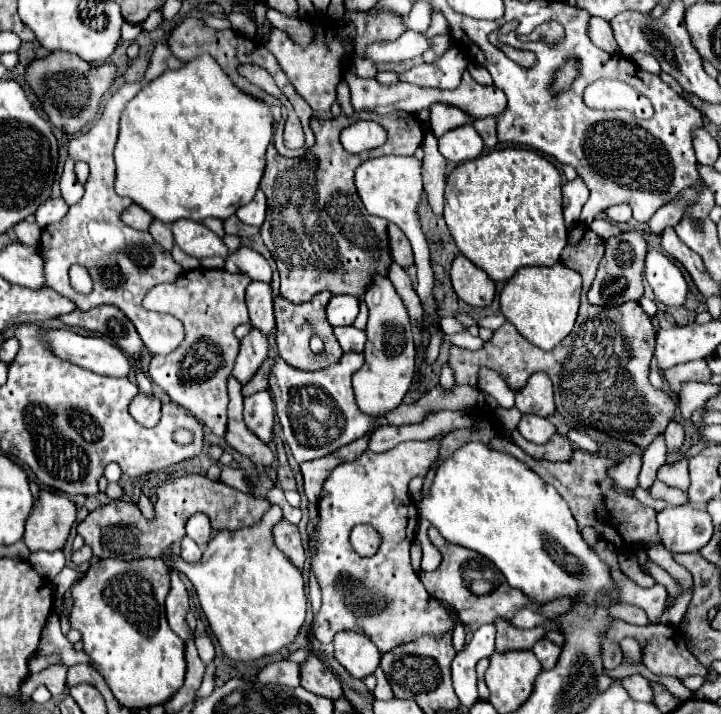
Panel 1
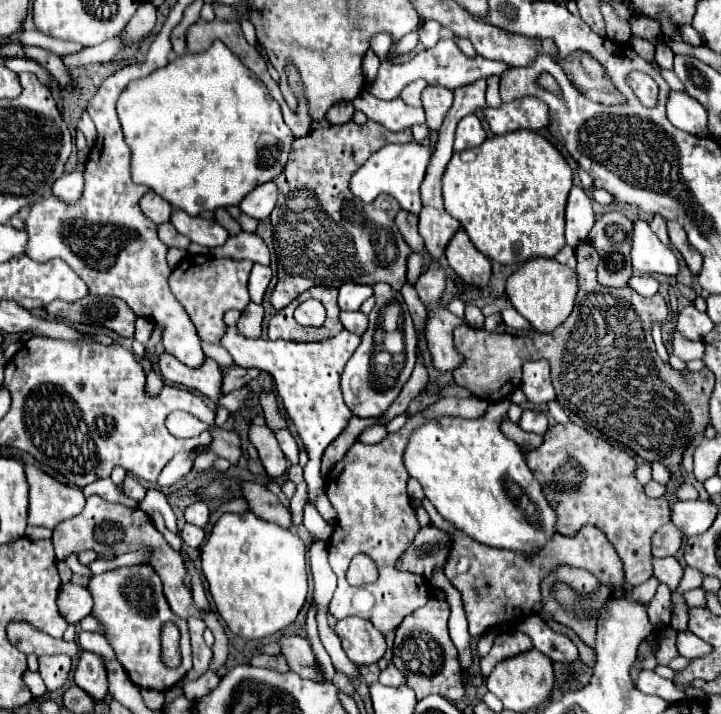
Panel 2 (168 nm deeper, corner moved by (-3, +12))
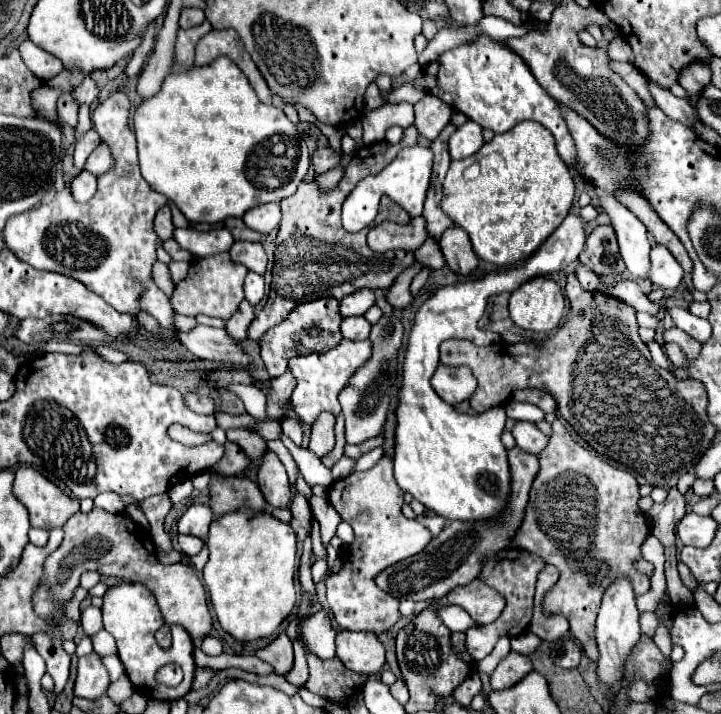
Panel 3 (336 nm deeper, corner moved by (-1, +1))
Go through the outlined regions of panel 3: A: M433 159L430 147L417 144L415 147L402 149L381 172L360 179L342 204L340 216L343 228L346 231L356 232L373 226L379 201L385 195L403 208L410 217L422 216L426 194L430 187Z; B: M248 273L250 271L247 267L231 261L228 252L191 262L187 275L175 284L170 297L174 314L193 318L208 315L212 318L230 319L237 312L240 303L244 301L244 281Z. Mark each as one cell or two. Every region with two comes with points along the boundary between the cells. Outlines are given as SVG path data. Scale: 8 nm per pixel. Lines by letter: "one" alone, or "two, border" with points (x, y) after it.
A: one
B: one

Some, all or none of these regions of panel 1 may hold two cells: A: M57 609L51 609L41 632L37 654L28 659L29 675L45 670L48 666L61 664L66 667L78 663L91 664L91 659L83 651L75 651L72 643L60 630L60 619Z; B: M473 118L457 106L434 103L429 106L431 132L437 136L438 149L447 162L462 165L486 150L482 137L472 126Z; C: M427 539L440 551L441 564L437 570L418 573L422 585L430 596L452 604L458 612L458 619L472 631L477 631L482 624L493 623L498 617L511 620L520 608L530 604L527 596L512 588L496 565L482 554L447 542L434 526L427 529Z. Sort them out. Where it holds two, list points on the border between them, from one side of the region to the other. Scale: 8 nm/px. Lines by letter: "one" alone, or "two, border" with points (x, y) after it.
A: two, border (37, 654), (51, 655), (53, 653), (59, 659), (59, 663)
B: two, border (470, 123), (448, 129), (437, 137)
C: one

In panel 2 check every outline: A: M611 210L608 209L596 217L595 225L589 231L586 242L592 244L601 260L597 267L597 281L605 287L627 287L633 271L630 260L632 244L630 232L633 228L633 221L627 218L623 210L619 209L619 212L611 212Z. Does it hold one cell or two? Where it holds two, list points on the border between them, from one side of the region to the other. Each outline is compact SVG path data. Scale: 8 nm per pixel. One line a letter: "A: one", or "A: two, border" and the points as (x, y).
A: one

